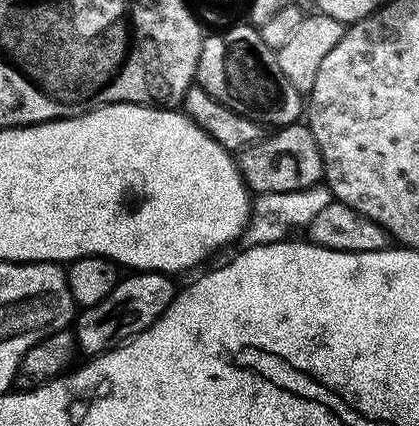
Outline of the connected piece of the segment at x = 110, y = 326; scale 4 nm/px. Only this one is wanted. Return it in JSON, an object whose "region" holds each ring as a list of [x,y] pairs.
{"region":[[[133,271],[125,275],[120,283],[98,302],[98,306],[83,309],[75,317],[74,331],[78,341],[78,348],[85,357],[100,356],[119,344],[127,344],[142,330],[146,330],[170,306],[178,291],[173,277],[166,272],[138,272]]]}

